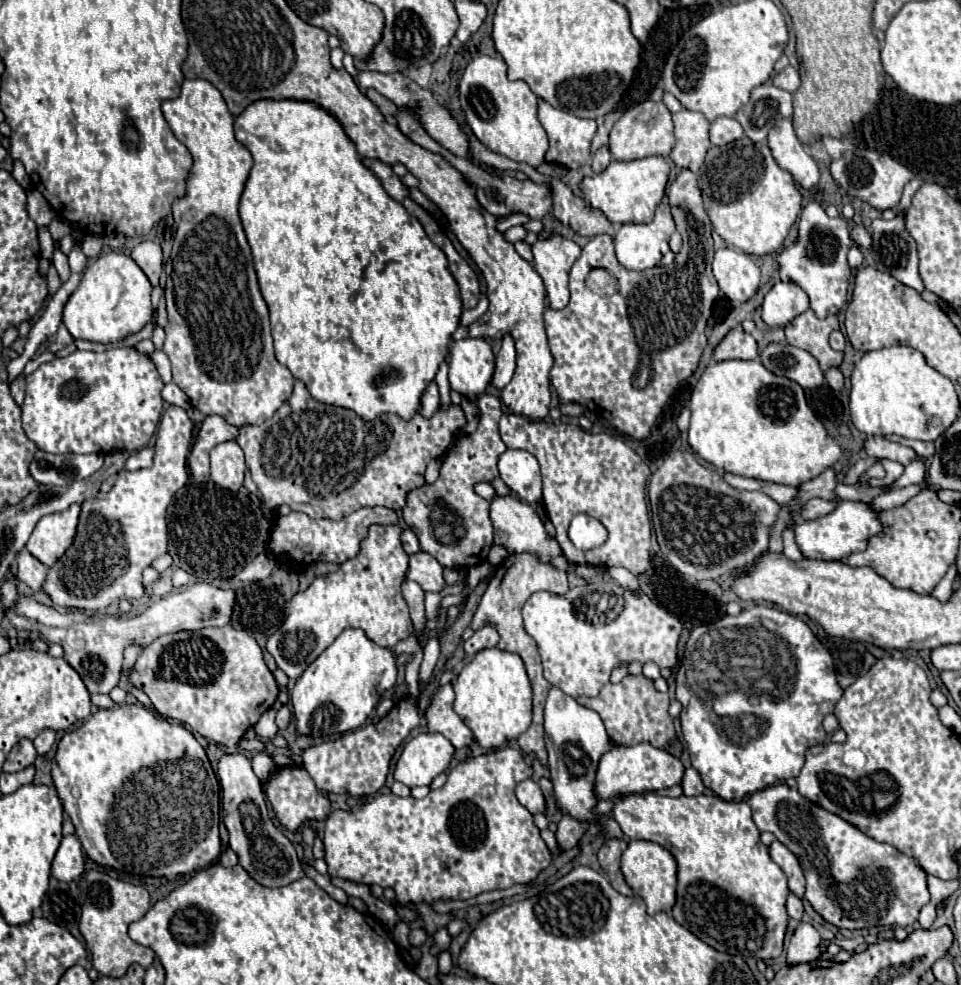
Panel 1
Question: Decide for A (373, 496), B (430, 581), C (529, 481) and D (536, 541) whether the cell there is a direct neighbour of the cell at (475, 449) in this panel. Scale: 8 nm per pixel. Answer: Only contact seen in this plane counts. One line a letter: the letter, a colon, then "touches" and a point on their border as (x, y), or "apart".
A: touches (408, 492)
B: touches (433, 558)
C: touches (496, 462)
D: touches (491, 522)

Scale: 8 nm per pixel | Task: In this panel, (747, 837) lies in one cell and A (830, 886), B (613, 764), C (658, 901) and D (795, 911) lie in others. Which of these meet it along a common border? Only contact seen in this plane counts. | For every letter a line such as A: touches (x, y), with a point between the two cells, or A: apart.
A: touches (755, 823)
B: touches (629, 793)
C: touches (673, 858)
D: touches (784, 905)

